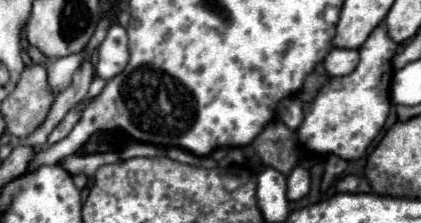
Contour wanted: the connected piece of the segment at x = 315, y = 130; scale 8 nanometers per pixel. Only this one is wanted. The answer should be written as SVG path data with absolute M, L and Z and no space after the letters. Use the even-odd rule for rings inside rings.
M379 25L369 35L367 45L363 43L359 47L361 61L359 61L357 69L351 75L345 75L345 77L331 77L329 83L321 87L321 91L315 97L315 101L305 109L303 125L297 129L297 137L299 137L299 141L307 149L311 149L315 153L333 153L333 155L343 157L347 161L359 159L365 153L367 145L377 137L377 133L381 131L381 127L385 125L387 115L389 115L389 107L391 107L391 101L389 101L389 83L393 79L391 59L395 57L395 49L397 49L397 43L393 43L393 39L387 35L385 25Z

